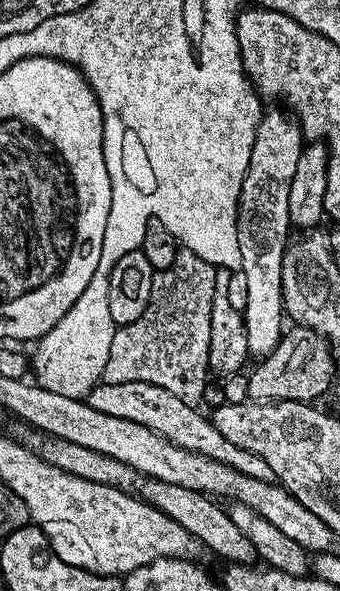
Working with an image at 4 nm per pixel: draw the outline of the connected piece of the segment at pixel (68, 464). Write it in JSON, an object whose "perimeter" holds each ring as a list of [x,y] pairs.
{"perimeter":[[[44,436],[42,440],[43,442],[37,447],[37,453],[44,460],[51,463],[53,467],[61,467],[61,471],[69,471],[69,475],[89,479],[89,483],[105,483],[105,487],[117,487],[117,491],[134,493],[136,497],[139,497],[142,501],[147,501],[157,511],[169,515],[169,519],[181,523],[181,527],[185,527],[185,531],[192,533],[204,550],[212,549],[217,556],[224,557],[224,562],[249,565],[256,560],[257,554],[253,543],[249,543],[249,539],[245,539],[245,535],[241,535],[241,531],[233,523],[228,510],[226,508],[222,509],[215,502],[218,500],[212,499],[208,494],[198,493],[189,487],[177,487],[177,483],[165,483],[161,479],[147,477],[144,473],[138,473],[136,469],[129,467],[129,463],[121,463],[121,459],[109,459],[109,455],[101,455],[101,451],[89,451],[89,447],[80,447],[78,443],[69,443],[65,439],[48,436]]]}

